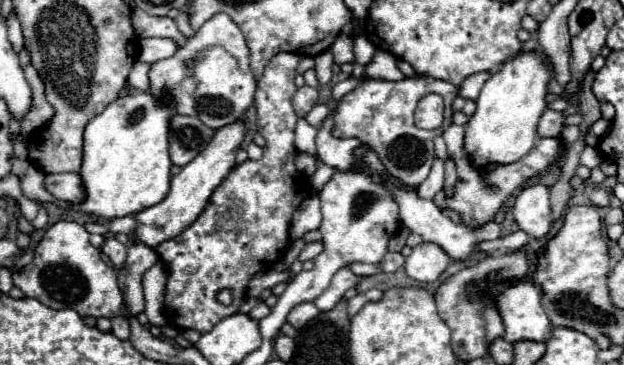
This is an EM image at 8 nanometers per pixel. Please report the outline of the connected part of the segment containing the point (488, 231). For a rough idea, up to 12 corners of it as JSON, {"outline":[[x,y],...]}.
{"outline":[[389,186],[399,222],[425,242],[465,260],[479,240],[501,236],[497,222],[469,230],[417,190]]}

